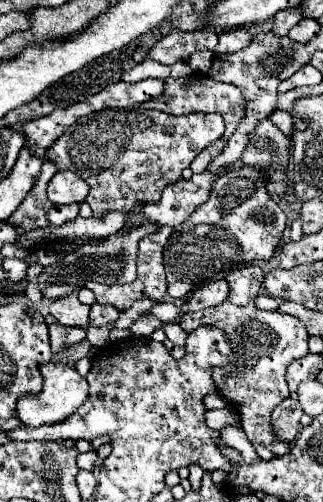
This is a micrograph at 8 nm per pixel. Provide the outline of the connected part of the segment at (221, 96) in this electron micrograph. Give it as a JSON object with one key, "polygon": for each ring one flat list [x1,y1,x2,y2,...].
{"polygon":[[191,74,187,78,167,78,167,92,163,92,163,96,159,100,149,100,147,104,143,104,143,108,155,108,155,110,161,110,161,112,167,112,167,114,191,114,191,112,203,112,203,114,211,114,211,112,217,112,223,116,223,122,225,122,225,134,215,142,215,144,209,144,193,162,191,162,191,170,193,172,203,172,203,168,209,166,209,162,213,158,217,158,227,140,233,136,237,124,243,120,245,116,245,98,243,98,243,92,239,88,235,88,233,84,225,84,225,82,215,82,211,80,207,74]]}

